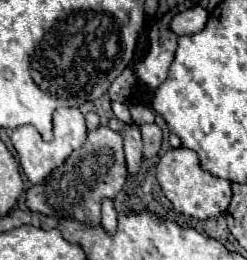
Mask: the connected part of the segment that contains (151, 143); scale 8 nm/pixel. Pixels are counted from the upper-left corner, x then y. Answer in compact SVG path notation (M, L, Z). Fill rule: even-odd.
M137 125L143 137L143 157L151 159L159 153L161 147L161 129L157 125Z

